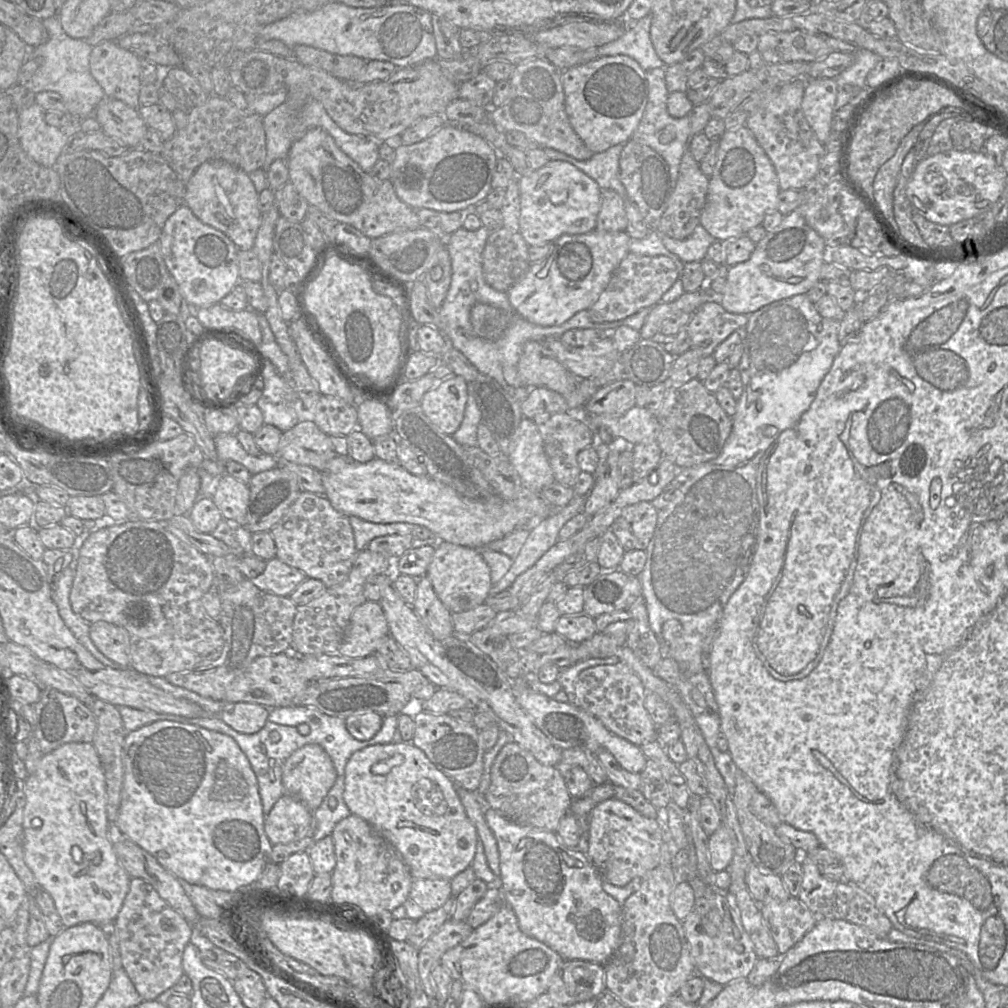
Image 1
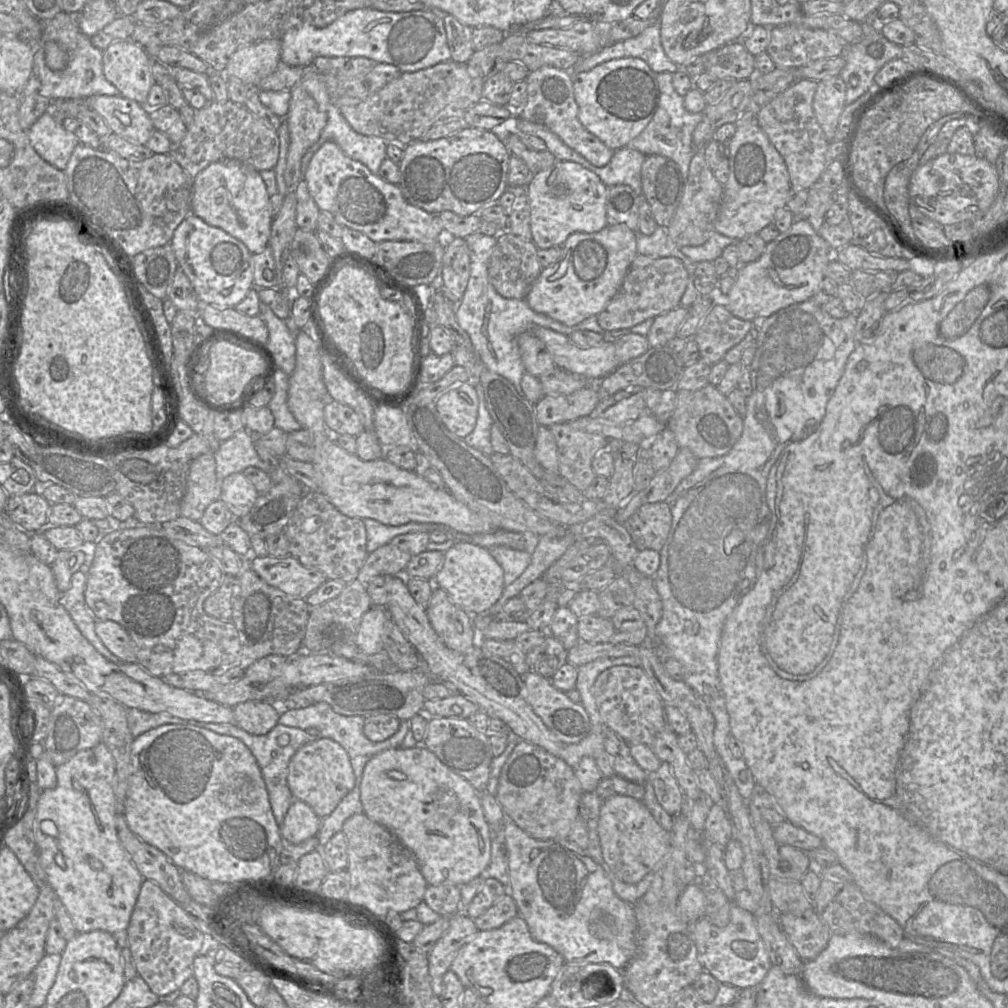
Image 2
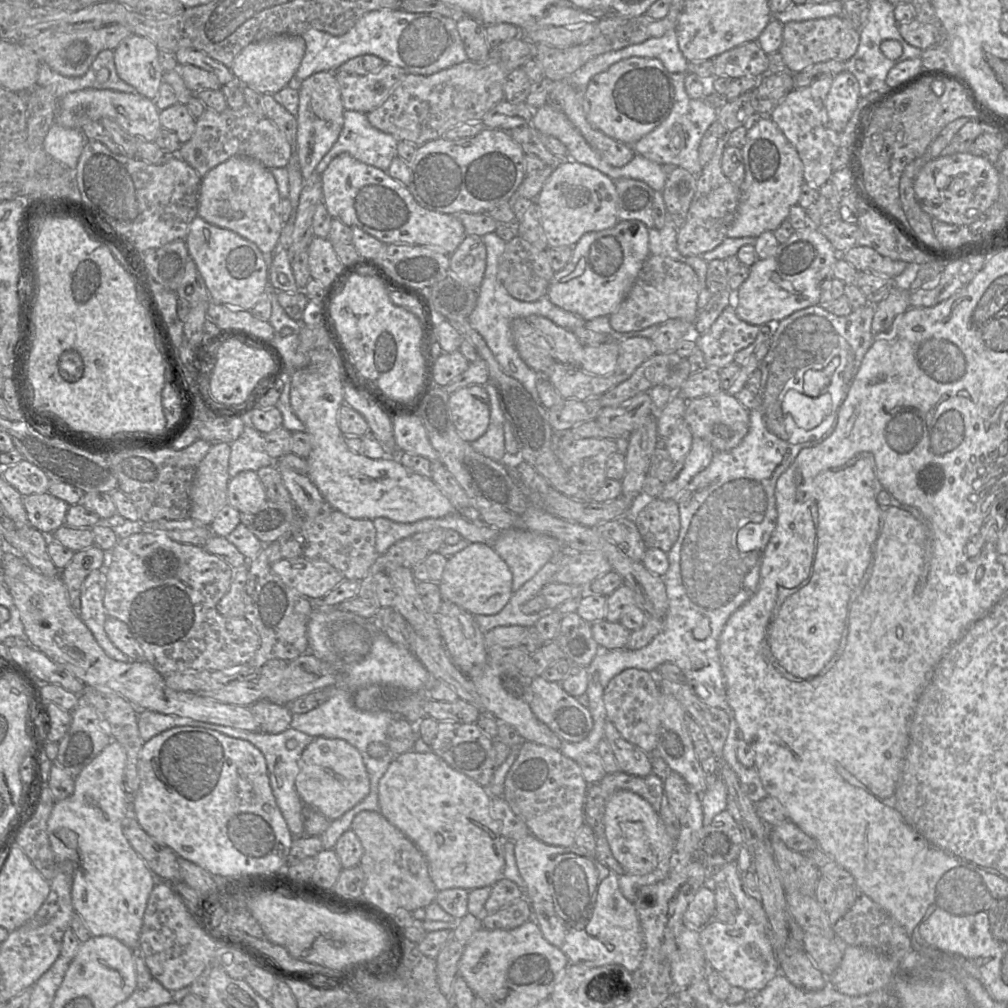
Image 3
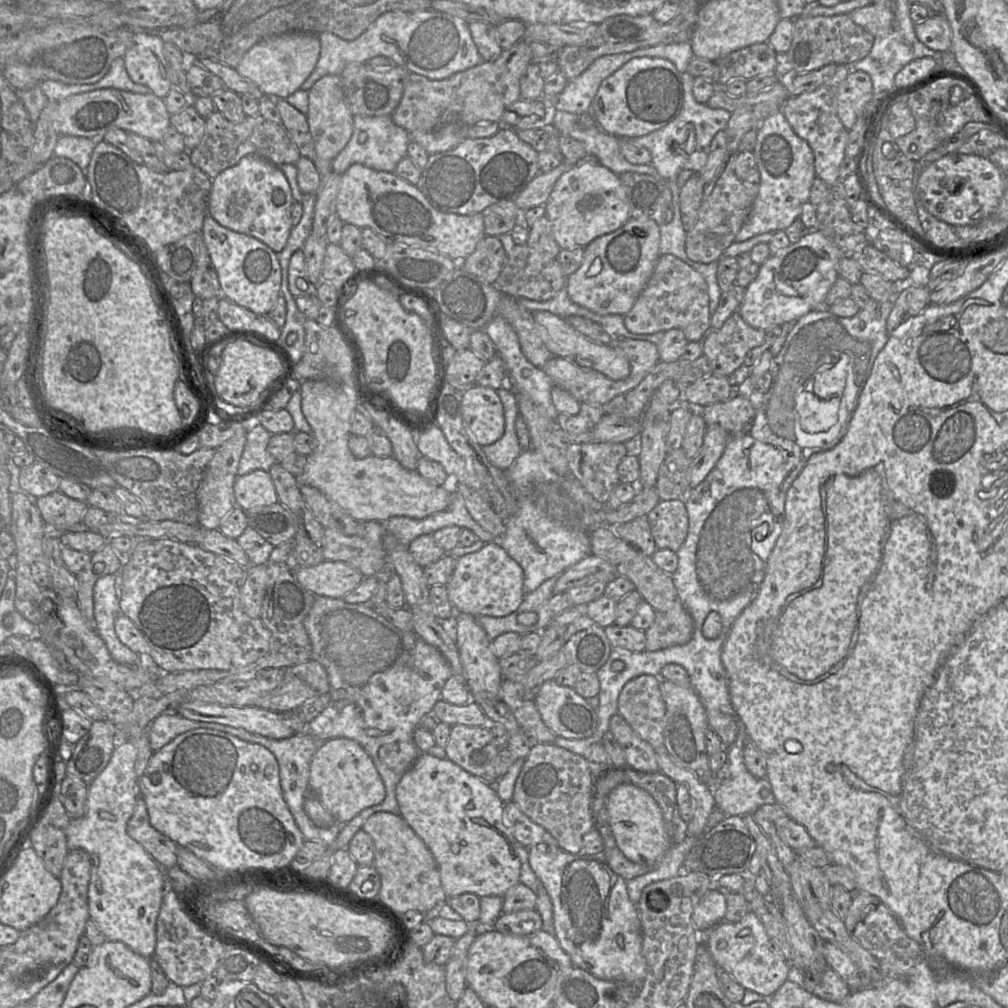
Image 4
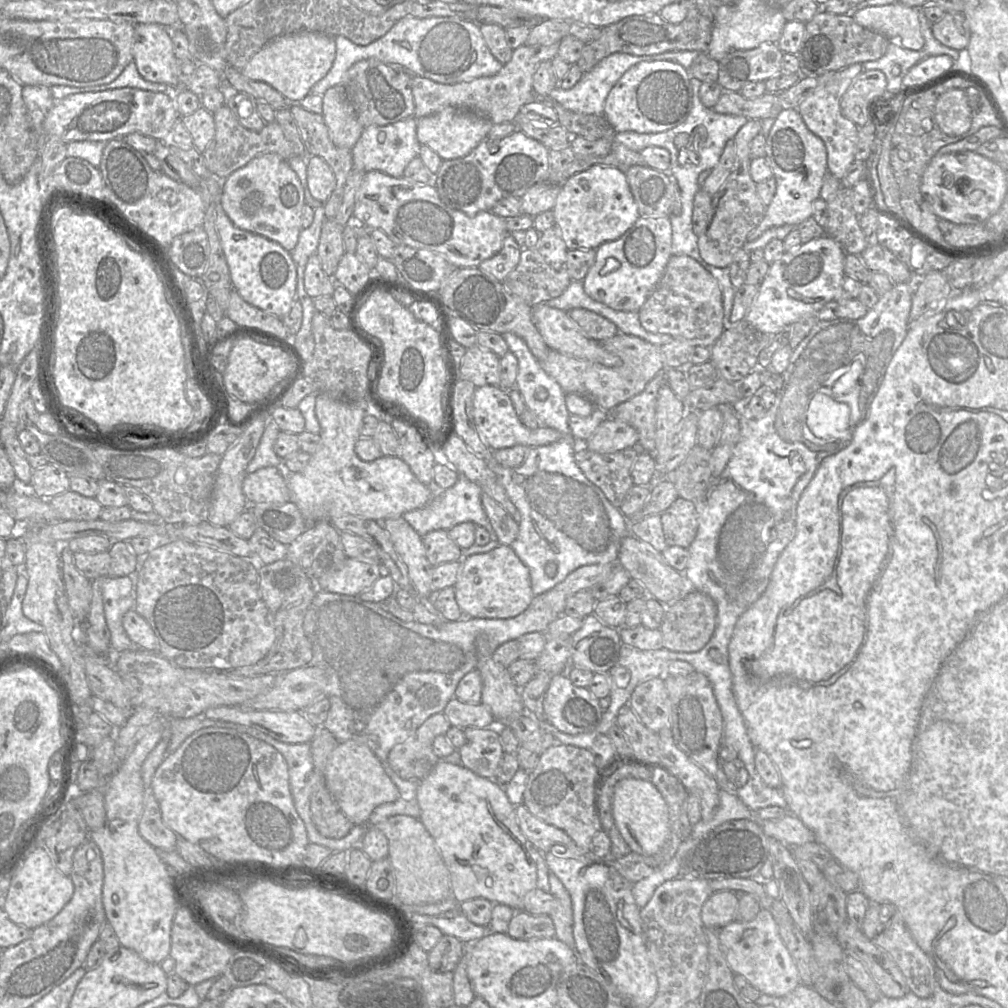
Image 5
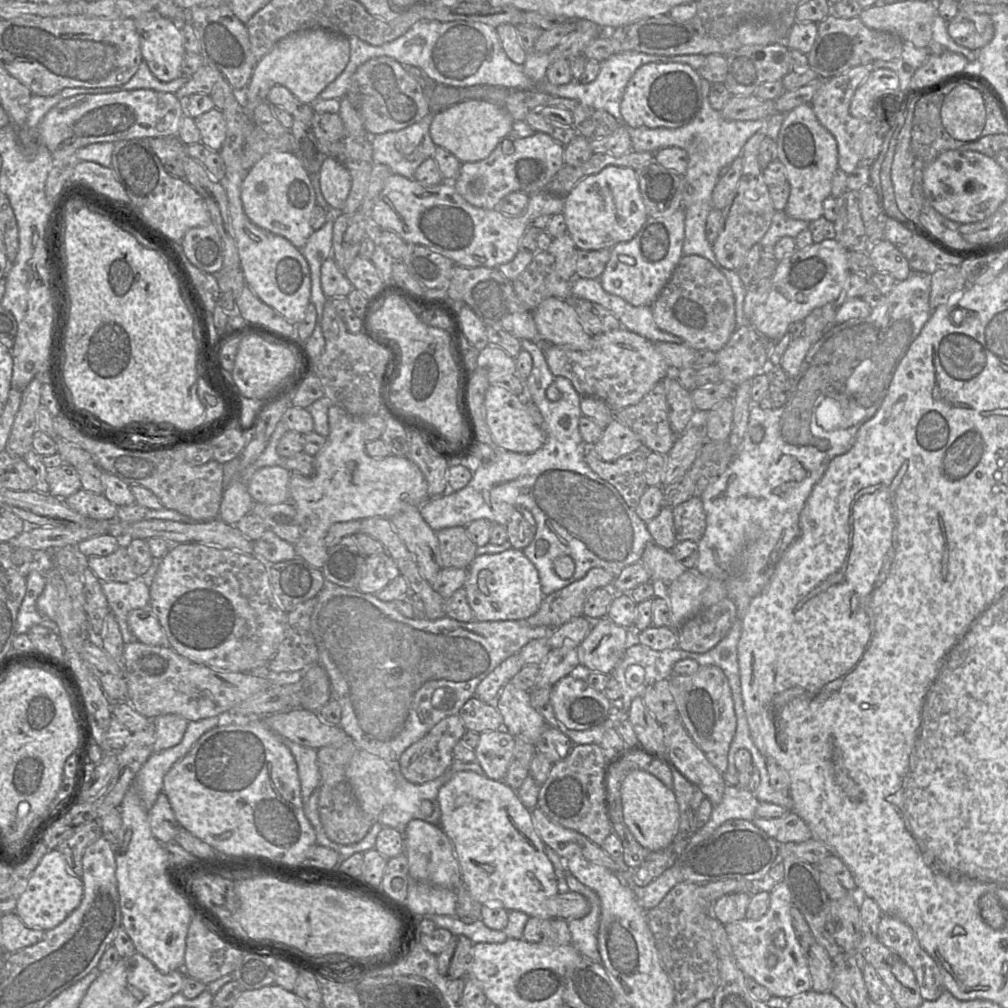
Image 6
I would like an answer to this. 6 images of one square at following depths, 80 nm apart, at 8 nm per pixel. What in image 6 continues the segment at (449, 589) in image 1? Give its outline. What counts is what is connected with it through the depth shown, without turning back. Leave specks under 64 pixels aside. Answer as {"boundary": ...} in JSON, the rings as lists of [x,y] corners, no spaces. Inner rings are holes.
{"boundary":[[[513,547],[499,553],[477,555],[467,569],[463,589],[476,621],[527,620],[538,611],[545,596],[536,567],[521,550]]]}

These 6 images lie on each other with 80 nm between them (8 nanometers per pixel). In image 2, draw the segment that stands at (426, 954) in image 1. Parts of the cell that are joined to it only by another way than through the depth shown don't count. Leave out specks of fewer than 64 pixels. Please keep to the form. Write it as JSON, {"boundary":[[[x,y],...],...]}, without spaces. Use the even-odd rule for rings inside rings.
{"boundary":[[[456,913],[450,918],[448,930],[427,955],[431,987],[436,996],[441,996],[443,976],[450,970],[458,951],[477,932],[474,919],[465,913]]]}

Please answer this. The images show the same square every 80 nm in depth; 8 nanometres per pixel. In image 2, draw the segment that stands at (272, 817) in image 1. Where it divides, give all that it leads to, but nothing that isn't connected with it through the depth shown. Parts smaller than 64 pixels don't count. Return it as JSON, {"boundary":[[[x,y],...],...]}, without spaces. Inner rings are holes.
{"boundary":[[[295,799],[280,825],[280,833],[285,842],[298,844],[315,837],[321,823],[322,819],[307,804]]]}

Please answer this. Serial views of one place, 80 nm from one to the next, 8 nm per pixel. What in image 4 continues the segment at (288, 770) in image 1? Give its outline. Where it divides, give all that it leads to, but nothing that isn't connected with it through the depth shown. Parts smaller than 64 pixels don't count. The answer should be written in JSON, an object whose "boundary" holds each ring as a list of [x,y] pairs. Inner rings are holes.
{"boundary":[[[347,738],[321,742],[310,763],[308,785],[309,793],[316,796],[340,824],[348,823],[362,810],[386,798],[385,785],[372,758],[359,743]]]}

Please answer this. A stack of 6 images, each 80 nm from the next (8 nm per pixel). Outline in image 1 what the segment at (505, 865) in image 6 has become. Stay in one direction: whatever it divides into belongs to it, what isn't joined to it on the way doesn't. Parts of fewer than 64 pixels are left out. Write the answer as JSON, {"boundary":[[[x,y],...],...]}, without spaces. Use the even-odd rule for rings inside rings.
{"boundary":[[[394,741],[356,751],[346,763],[343,783],[343,800],[351,815],[364,819],[372,826],[400,855],[413,879],[451,880],[471,866],[479,838],[459,799],[455,784],[411,742]]]}

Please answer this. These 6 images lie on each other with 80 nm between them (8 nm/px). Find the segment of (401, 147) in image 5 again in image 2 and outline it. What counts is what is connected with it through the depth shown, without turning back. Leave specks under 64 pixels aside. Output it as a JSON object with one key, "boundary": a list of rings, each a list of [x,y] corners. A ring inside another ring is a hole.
{"boundary":[[[331,104],[328,109],[327,123],[322,130],[319,143],[332,141],[345,155],[365,165],[372,173],[377,174],[386,158],[388,142],[376,136],[365,136],[354,131]]]}

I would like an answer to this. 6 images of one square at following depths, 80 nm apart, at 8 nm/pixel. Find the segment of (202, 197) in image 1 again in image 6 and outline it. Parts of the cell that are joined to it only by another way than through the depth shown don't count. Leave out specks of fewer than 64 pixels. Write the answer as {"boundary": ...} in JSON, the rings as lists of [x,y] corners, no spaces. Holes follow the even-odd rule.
{"boundary":[[[291,151],[266,153],[248,171],[241,186],[241,200],[248,218],[257,226],[283,236],[301,249],[313,233],[312,211],[316,192],[302,161]]]}

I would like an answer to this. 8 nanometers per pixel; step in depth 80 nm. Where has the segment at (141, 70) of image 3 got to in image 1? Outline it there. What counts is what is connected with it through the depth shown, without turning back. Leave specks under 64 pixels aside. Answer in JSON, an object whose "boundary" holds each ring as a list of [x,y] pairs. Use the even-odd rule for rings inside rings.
{"boundary":[[[115,41],[93,46],[89,58],[90,73],[106,97],[136,109],[140,106],[141,63],[138,56],[121,48]]]}

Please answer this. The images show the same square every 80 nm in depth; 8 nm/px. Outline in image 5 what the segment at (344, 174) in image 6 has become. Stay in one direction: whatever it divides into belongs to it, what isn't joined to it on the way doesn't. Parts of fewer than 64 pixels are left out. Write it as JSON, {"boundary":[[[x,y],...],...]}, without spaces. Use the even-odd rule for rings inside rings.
{"boundary":[[[309,157],[306,164],[306,188],[314,199],[324,203],[336,187],[335,175],[330,166],[319,157]]]}

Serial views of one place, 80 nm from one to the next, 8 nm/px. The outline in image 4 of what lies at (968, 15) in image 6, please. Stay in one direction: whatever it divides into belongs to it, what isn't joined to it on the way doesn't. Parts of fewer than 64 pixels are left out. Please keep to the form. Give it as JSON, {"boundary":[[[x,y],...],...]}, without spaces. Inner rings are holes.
{"boundary":[[[937,14],[914,27],[917,39],[929,49],[944,52],[951,47],[952,31],[943,14]]]}

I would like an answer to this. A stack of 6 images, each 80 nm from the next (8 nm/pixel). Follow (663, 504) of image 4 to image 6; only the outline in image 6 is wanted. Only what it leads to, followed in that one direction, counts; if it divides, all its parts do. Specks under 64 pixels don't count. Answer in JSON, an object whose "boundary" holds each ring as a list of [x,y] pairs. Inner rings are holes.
{"boundary":[[[693,497],[675,506],[673,521],[677,542],[698,543],[706,529],[706,513],[701,499]]]}

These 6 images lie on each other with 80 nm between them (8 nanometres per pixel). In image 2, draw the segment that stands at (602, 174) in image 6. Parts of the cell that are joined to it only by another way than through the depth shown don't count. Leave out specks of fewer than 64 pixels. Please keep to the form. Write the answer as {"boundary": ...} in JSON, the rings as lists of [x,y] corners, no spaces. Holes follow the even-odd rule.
{"boundary":[[[557,161],[551,167],[534,173],[530,182],[525,186],[530,205],[530,227],[532,242],[540,249],[561,246],[573,233],[594,233],[607,225],[606,186],[597,174],[571,161]]]}

